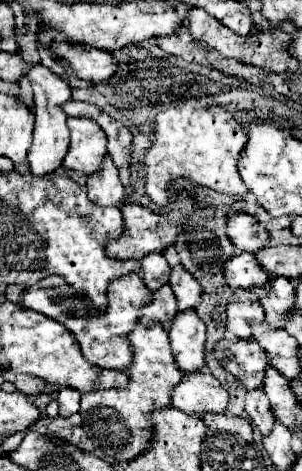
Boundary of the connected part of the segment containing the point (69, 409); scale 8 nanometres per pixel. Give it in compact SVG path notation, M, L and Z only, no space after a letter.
M62 388L62 390L56 394L56 400L58 400L58 404L60 404L60 416L64 416L64 418L76 414L78 408L80 408L80 392L78 392L78 390Z

